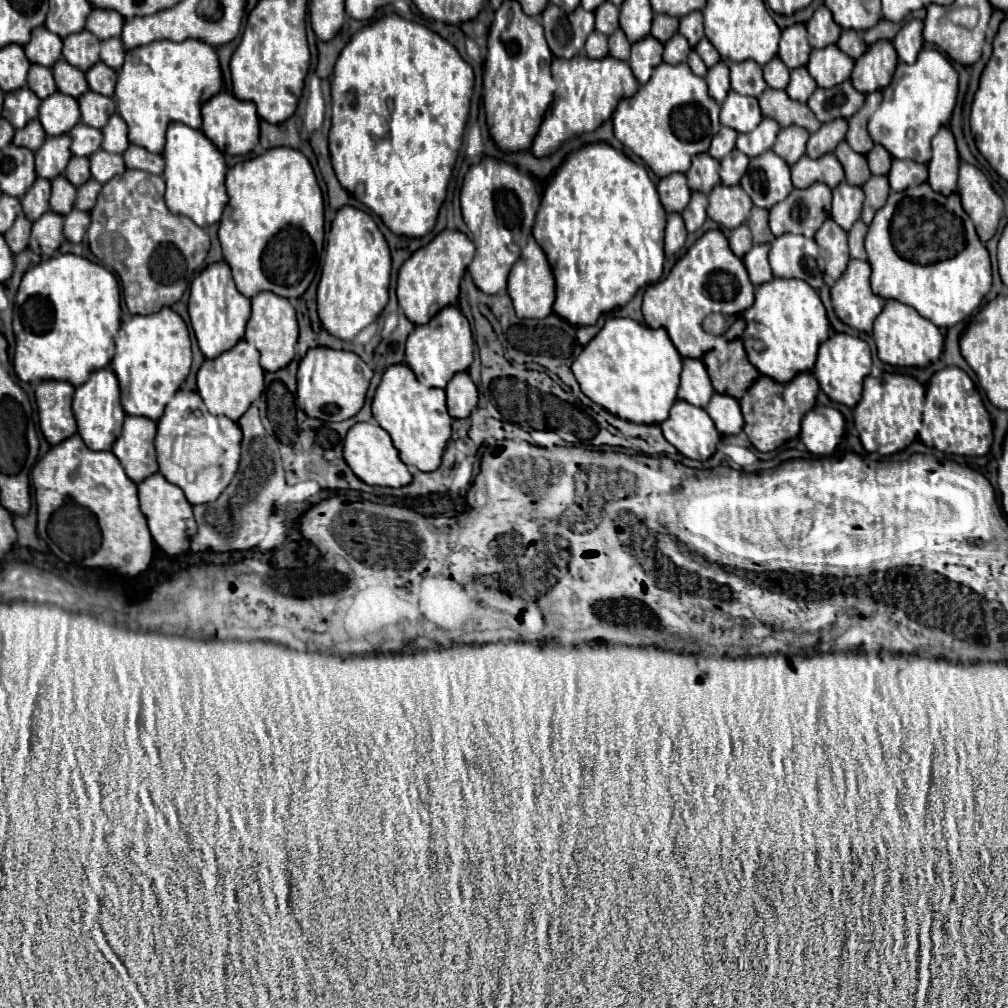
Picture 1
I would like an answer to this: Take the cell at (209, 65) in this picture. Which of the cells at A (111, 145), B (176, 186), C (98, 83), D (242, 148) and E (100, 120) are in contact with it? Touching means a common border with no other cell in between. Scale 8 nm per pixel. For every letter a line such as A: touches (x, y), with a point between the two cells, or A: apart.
A: touches (126, 126)
B: touches (177, 122)
C: touches (115, 83)
D: touches (203, 103)
E: touches (115, 103)

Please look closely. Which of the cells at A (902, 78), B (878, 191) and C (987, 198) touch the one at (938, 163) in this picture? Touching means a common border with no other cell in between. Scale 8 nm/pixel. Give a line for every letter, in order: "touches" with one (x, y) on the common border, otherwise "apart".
A: touches (931, 141)
B: apart
C: touches (958, 176)

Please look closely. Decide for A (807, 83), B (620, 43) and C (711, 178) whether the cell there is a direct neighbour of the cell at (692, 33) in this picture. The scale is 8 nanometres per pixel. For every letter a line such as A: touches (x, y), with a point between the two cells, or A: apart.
A: apart
B: apart
C: apart

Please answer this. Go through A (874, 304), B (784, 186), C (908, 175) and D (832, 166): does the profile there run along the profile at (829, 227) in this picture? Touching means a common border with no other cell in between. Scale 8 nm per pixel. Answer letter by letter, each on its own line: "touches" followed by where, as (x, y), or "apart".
A: touches (843, 271)
B: apart
C: apart
D: apart

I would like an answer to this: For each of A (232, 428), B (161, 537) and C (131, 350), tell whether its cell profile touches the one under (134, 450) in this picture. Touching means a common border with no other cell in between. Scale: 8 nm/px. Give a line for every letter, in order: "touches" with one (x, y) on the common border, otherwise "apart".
A: touches (154, 447)
B: touches (147, 476)
C: touches (142, 416)

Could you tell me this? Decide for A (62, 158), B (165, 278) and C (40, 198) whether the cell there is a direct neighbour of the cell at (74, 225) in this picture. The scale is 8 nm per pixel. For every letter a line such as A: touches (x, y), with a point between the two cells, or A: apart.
A: apart
B: touches (88, 226)
C: apart

